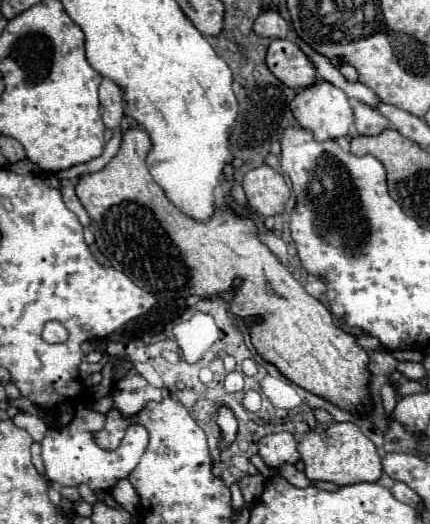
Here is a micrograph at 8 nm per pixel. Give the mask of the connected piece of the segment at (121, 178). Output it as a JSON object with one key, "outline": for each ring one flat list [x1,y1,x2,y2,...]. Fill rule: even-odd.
{"outline":[[131,128,123,134,123,144,117,156,103,170,79,178,77,198,91,218,97,248,105,254,105,258,109,258,115,270,123,272,143,290,153,292,157,298,211,298,225,292,231,294,233,298,229,302,229,312,233,316,261,318,261,322,249,326,249,336,265,362,277,366,285,378,307,392,333,402,341,410,359,414,361,404,369,402,367,382,371,374,367,370,367,352,359,348,357,336,339,328,333,320,333,314,317,298,305,292,301,282,295,280,281,260,261,242,255,222,249,216,239,216,225,204,217,206,215,214,207,222,197,222,173,206,163,188,147,170,145,160,151,152,151,146,151,138,143,128],[237,278,241,278,241,286,235,286]]}

